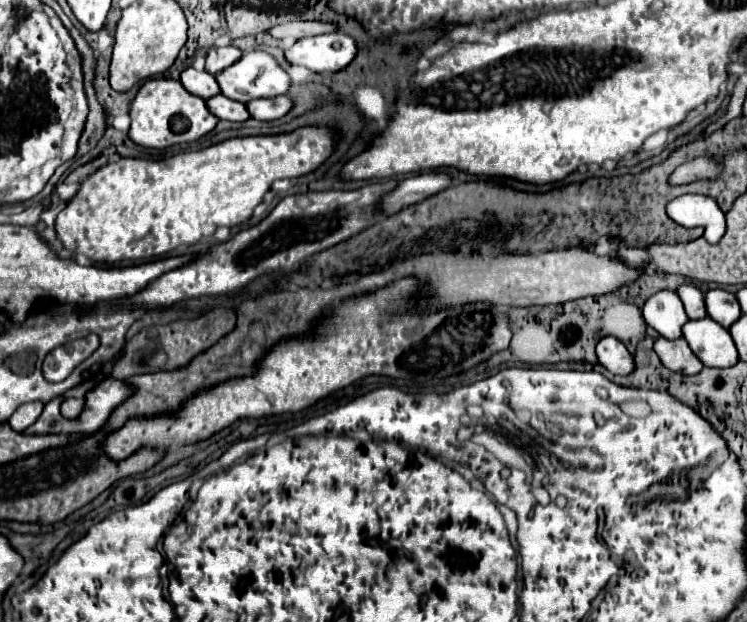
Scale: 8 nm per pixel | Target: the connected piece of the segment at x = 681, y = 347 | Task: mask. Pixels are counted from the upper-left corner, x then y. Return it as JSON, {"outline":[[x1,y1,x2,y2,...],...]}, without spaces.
{"outline":[[659,338,659,340,655,340,655,352,661,358,663,366,673,372,693,376,693,374,701,372,701,368,703,368,701,360,691,352,689,344,683,338,677,338,677,340]]}

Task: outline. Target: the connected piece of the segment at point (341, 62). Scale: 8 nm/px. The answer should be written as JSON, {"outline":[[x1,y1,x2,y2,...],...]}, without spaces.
{"outline":[[335,32,297,40,297,44,285,50,285,58,289,64,299,64,313,72,337,72,353,60,355,52,353,38]]}

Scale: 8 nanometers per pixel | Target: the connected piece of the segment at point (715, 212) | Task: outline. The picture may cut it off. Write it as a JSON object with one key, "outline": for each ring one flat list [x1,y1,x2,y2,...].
{"outline":[[683,194,667,204,667,214,681,226,705,228,707,242,719,242,725,234,725,216,711,196]]}

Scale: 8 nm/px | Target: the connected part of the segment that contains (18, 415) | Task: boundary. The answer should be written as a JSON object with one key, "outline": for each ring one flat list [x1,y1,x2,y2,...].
{"outline":[[27,402,27,404,19,406,19,408,13,412,13,416,9,418,11,428,23,432,25,428,29,428,29,426,39,418,39,414,43,412,43,408,45,408,45,404,41,404,41,402]]}

